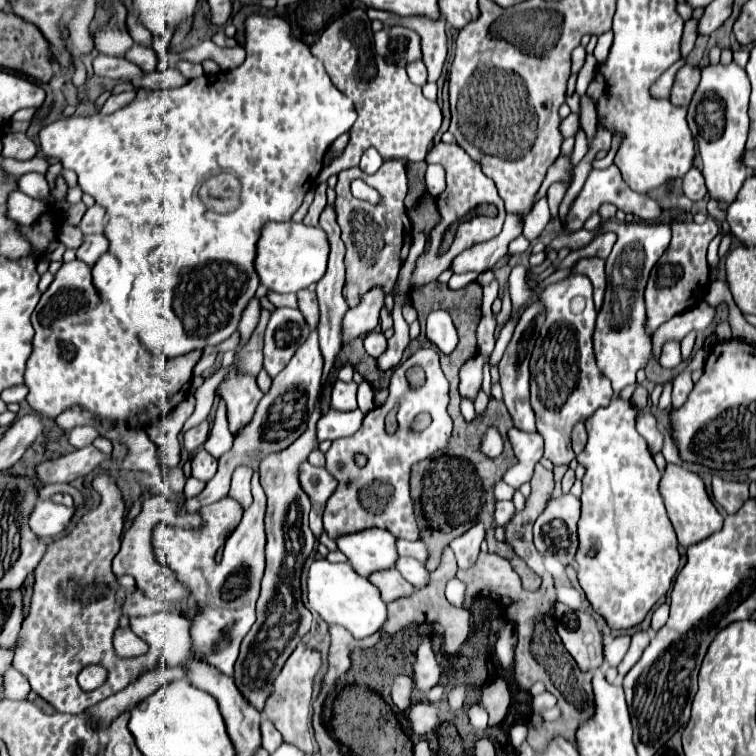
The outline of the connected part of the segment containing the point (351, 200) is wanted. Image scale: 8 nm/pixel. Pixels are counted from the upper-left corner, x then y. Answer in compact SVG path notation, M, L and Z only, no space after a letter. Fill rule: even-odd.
M384 161L384 165L374 173L374 175L366 175L364 171L360 171L358 167L346 169L342 173L338 173L338 185L336 185L336 201L334 201L334 211L336 211L336 221L342 229L342 241L346 243L346 285L344 285L344 299L348 303L348 307L356 307L362 299L364 293L368 293L372 287L380 287L386 295L394 289L396 285L396 277L398 271L408 255L408 247L406 247L406 233L412 231L412 223L406 215L406 207L404 207L404 197L408 193L406 189L406 165L402 161ZM354 179L362 179L366 185L374 187L380 195L382 201L380 205L370 205L366 201L358 201L356 197L352 197L350 193L350 183Z

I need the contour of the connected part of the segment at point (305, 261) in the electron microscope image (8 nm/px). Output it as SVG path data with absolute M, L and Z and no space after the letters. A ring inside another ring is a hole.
M266 223L256 245L256 273L260 283L276 293L296 293L300 289L318 283L326 271L328 241L320 227L308 227L304 223Z

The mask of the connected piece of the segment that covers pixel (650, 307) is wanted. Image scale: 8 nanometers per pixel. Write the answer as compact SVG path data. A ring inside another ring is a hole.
M706 219L702 225L696 225L692 221L670 221L670 229L672 243L658 259L646 285L646 311L650 331L656 331L656 327L666 323L680 311L686 311L688 307L702 301L708 289L710 269L706 263L706 249L708 243L718 235L718 223L714 219Z

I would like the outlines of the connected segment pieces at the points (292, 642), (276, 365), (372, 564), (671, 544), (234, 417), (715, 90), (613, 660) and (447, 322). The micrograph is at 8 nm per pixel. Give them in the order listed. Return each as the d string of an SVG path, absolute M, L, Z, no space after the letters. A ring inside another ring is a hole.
M316 407L308 421L308 431L302 433L290 447L268 455L260 467L260 483L266 493L266 569L262 577L262 591L256 605L256 623L242 641L238 661L234 665L234 683L244 699L260 713L268 695L272 695L272 683L282 671L286 659L296 649L300 639L310 631L312 613L300 599L300 573L306 557L316 545L316 537L308 527L310 499L298 483L298 465L316 449L316 421L320 409Z
M278 307L272 311L264 331L264 369L270 377L276 377L288 365L308 333L310 329L298 309Z
M364 529L340 535L336 545L348 557L352 569L362 577L368 577L380 569L394 567L398 559L396 539L392 539L392 535L384 529Z
M614 393L608 407L598 409L584 421L588 441L584 451L576 455L576 461L586 469L586 473L582 479L578 551L574 561L580 587L584 589L592 609L606 619L610 629L632 629L640 625L648 611L668 593L680 567L676 533L658 491L660 471L654 465L646 439L634 427L636 417L638 407Z
M238 375L238 377L226 379L218 387L216 395L224 397L228 405L228 427L236 437L238 431L242 431L252 421L252 415L264 393L256 385L256 377Z
M734 61L728 65L722 63L708 63L702 67L702 79L700 85L688 105L688 127L698 143L698 151L704 167L702 175L706 181L706 189L710 199L718 201L718 209L726 211L732 199L736 199L736 193L740 191L744 179L748 177L746 167L740 161L740 155L744 151L744 143L748 137L748 97L750 97L750 83L746 71L736 65ZM710 103L722 103L724 105L724 121L720 127L710 125L708 119L704 119L704 111L710 109Z
M619 635L614 641L610 641L604 647L604 661L606 665L618 665L620 659L623 659L631 643L631 637L628 635Z
M442 309L432 311L428 315L426 335L446 355L450 355L458 345L458 333L456 333L456 327L452 323L452 317Z

